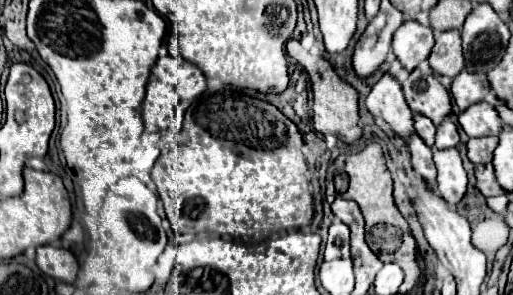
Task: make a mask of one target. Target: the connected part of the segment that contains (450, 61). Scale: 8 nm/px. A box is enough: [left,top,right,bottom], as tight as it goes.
[429,30,465,78]

